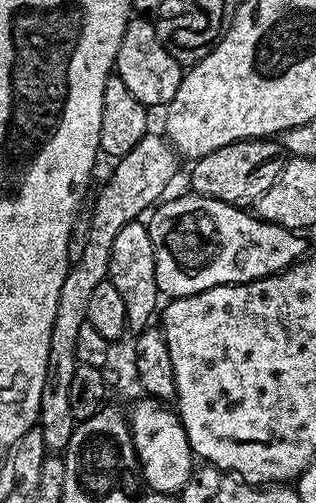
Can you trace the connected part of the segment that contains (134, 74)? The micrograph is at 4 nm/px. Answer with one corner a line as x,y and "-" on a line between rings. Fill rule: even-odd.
145,17
130,18
125,27
123,37
119,41
119,53
115,64
115,74
131,89
131,94
139,97
143,106
150,109
156,107
164,108
179,93
181,76
183,74
182,64
167,53
167,49
159,41
156,26

